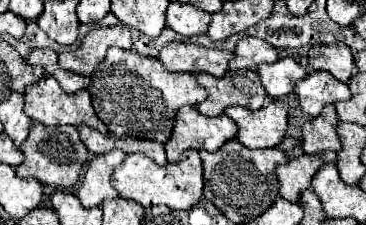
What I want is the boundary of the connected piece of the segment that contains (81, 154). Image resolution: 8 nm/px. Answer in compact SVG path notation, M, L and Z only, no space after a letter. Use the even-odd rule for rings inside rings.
M32 123L30 137L24 141L24 145L20 149L26 155L26 159L24 159L22 165L16 167L18 177L24 177L24 179L32 177L32 179L38 179L44 185L58 187L58 189L76 187L84 167L92 159L88 149L86 149L86 145L82 143L82 139L78 135L78 129L72 127L72 125L46 127L42 123Z

